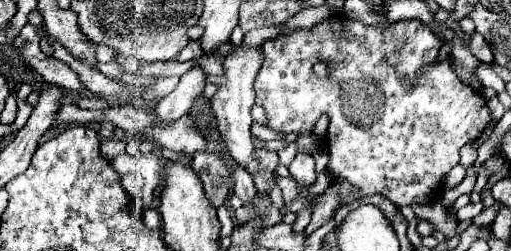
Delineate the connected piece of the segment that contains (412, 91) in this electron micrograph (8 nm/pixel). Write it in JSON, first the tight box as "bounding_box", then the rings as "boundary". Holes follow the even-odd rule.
{"bounding_box":[254,17,492,235],"boundary":[[[326,17],[324,21],[316,23],[314,27],[310,29],[296,29],[288,35],[278,35],[274,39],[268,39],[262,43],[262,67],[256,75],[256,81],[254,81],[254,91],[256,91],[256,103],[264,107],[266,111],[266,117],[268,117],[268,127],[278,131],[278,133],[312,133],[316,125],[316,121],[320,119],[322,115],[327,115],[330,119],[330,125],[328,125],[328,131],[326,131],[326,139],[328,139],[328,155],[330,155],[330,161],[328,161],[328,173],[332,177],[330,181],[330,187],[314,199],[314,211],[312,211],[312,221],[310,225],[304,229],[304,235],[312,235],[318,227],[326,225],[332,217],[331,213],[335,211],[337,206],[341,203],[340,199],[340,179],[347,181],[354,189],[358,189],[358,197],[366,197],[366,195],[374,195],[374,193],[380,193],[384,197],[388,197],[394,205],[398,207],[406,207],[406,205],[414,205],[414,203],[428,203],[432,201],[434,193],[436,193],[436,179],[440,179],[442,175],[446,175],[456,163],[458,163],[458,149],[464,145],[464,143],[470,143],[474,141],[476,137],[482,135],[482,131],[492,123],[492,115],[490,115],[490,109],[486,105],[486,99],[474,91],[472,87],[464,85],[456,73],[450,69],[448,61],[436,61],[438,59],[438,51],[442,47],[440,43],[442,39],[426,25],[422,23],[420,19],[402,19],[402,21],[394,21],[394,23],[388,23],[388,25],[382,25],[382,27],[370,27],[370,25],[364,25],[360,23],[358,19],[352,19],[352,17]],[[316,63],[324,63],[328,73],[326,73],[326,79],[320,79],[316,73],[314,73],[314,65]],[[418,69],[424,69],[422,77],[418,79]]]}

